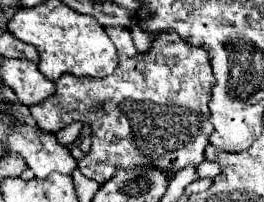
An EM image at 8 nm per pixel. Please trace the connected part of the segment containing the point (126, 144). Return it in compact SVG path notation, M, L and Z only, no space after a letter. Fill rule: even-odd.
M125 26L107 28L111 42L119 54L119 66L115 72L103 80L87 80L61 76L57 84L57 92L51 100L43 100L29 108L35 124L43 132L59 132L65 124L83 122L91 126L93 144L89 154L79 162L81 174L87 178L105 184L117 172L117 168L135 168L135 166L153 166L169 172L177 172L189 164L201 164L205 160L205 148L209 144L209 136L213 134L213 124L209 122L209 98L211 88L215 86L215 78L211 74L209 56L203 48L189 46L185 40L179 40L175 32L161 34L147 52L139 52L133 46L131 32Z

